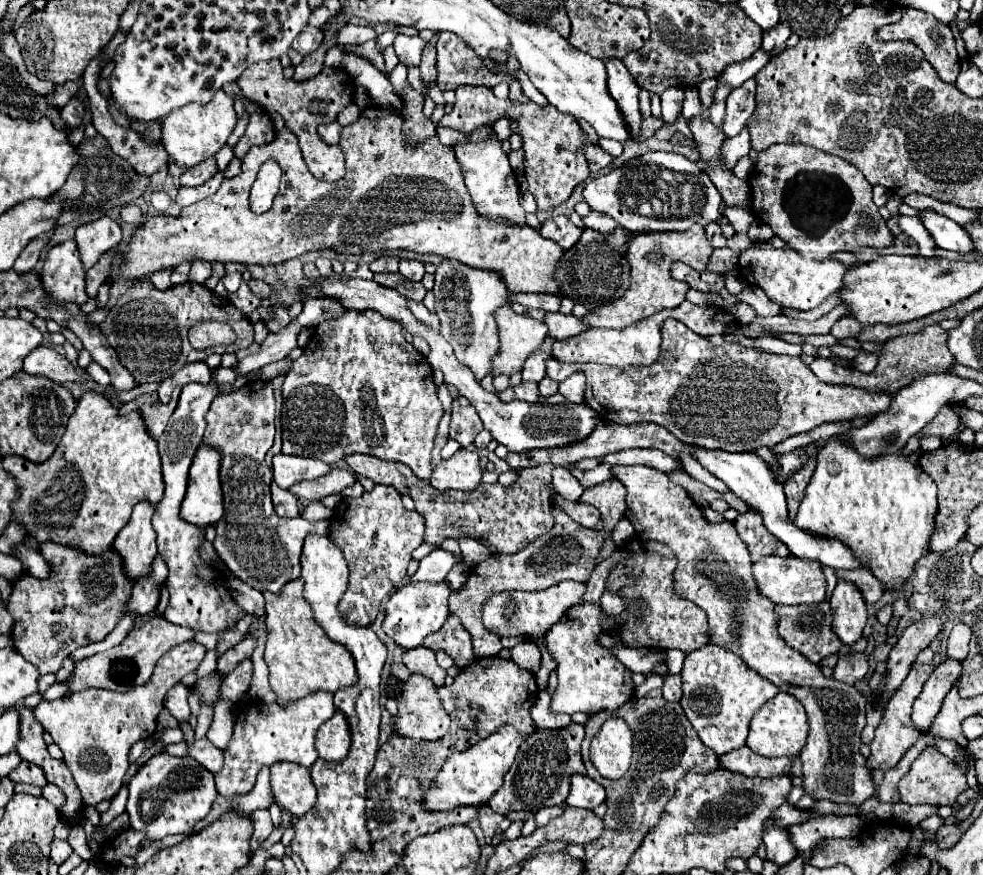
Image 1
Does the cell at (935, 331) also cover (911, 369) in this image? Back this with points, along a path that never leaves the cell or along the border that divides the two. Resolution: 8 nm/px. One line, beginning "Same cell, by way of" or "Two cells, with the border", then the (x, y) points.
Same cell, by way of (923, 350)

